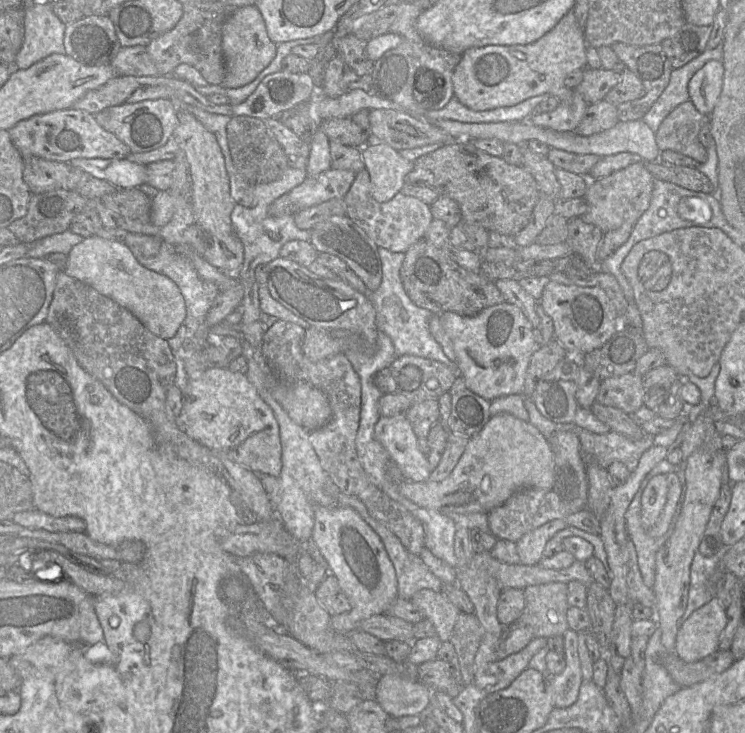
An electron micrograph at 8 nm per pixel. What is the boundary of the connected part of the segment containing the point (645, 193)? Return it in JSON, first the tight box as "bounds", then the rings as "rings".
{"bounds":[581,160,654,233],"rings":[[[642,160],[609,176],[590,180],[584,196],[588,210],[581,218],[604,233],[618,229],[624,223],[636,223],[650,205],[654,181]]]}

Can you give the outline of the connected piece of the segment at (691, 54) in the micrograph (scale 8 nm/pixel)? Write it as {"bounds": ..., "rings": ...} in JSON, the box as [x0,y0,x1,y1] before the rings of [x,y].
{"bounds":[660,22,712,69],"rings":[[[685,22],[678,32],[660,44],[673,69],[680,68],[707,48],[712,25],[697,26]]]}

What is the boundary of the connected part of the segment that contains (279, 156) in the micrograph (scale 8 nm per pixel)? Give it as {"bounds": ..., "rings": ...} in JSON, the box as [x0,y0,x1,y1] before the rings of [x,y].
{"bounds":[226,116,290,185],"rings":[[[232,116],[226,127],[232,161],[239,174],[252,185],[278,180],[290,167],[287,156],[264,120],[251,116]]]}

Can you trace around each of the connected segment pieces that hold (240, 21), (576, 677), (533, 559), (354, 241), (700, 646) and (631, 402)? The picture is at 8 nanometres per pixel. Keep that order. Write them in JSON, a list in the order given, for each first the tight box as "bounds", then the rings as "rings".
[{"bounds":[220,5,277,88],"rings":[[[256,5],[244,6],[229,16],[222,26],[222,51],[226,74],[220,84],[239,88],[252,82],[274,59],[277,44],[267,34],[265,21]]]},{"bounds":[547,629,583,708],"rings":[[[568,629],[562,637],[565,668],[560,674],[547,675],[547,684],[550,687],[550,696],[554,708],[566,708],[574,704],[583,681],[577,650],[578,633]]]},{"bounds":[515,519,568,566],"rings":[[[564,519],[552,520],[522,536],[515,542],[520,564],[533,566],[543,558],[546,543],[559,531],[568,527]]]},{"bounds":[311,216,382,292],"rings":[[[333,216],[311,230],[311,244],[318,253],[330,253],[343,260],[365,283],[369,292],[376,291],[382,281],[382,264],[378,246],[355,222],[345,216]]]},{"bounds":[674,597,726,663],"rings":[[[715,597],[695,610],[679,627],[674,652],[692,663],[716,652],[726,625],[725,608]]]},{"bounds":[596,373,643,414],"rings":[[[635,373],[606,378],[601,381],[596,401],[605,406],[623,410],[627,414],[636,412],[643,404],[643,377]]]}]

